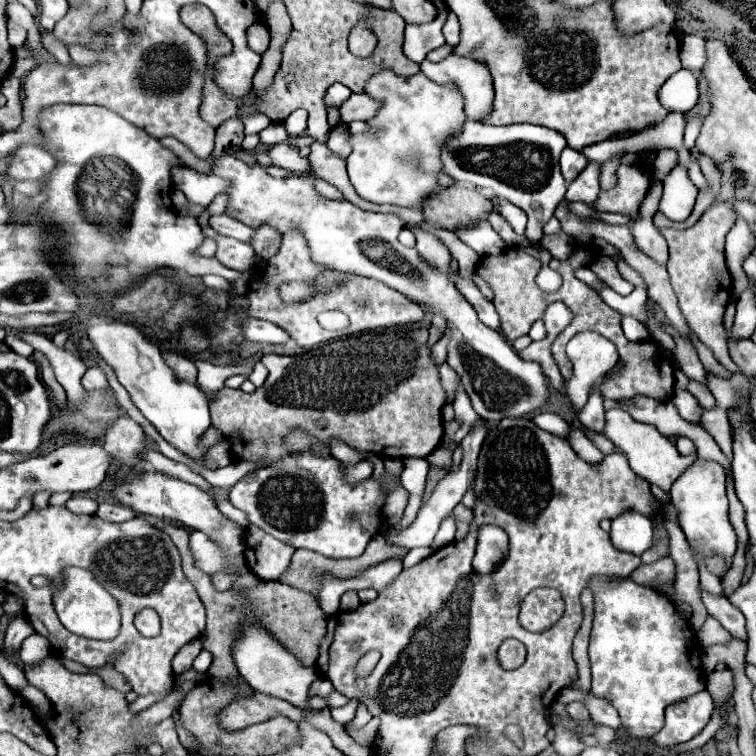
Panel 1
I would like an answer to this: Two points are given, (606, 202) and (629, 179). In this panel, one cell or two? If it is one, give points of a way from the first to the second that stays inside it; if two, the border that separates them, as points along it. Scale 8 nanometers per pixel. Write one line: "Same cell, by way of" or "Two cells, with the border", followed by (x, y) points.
Same cell, by way of (623, 197)

